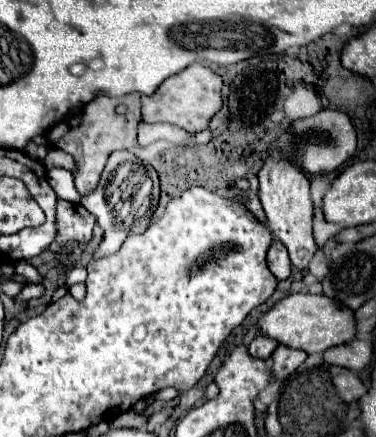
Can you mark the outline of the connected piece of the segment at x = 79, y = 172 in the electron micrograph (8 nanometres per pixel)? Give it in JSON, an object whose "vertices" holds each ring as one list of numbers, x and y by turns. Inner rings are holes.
{"vertices":[[133,92,127,96,119,96,119,98,109,98,109,96,99,94,85,106,85,110,81,114,81,122,75,128,69,128,55,142,55,148,63,150,75,158,77,170,73,172,73,178,75,178,75,186,81,194,89,194,91,190,95,190,99,176,103,172,103,166,113,150,131,150,137,146,137,124,139,122,141,122,139,94],[119,104,127,106,127,112,123,116,115,114,115,106,119,106]]}

